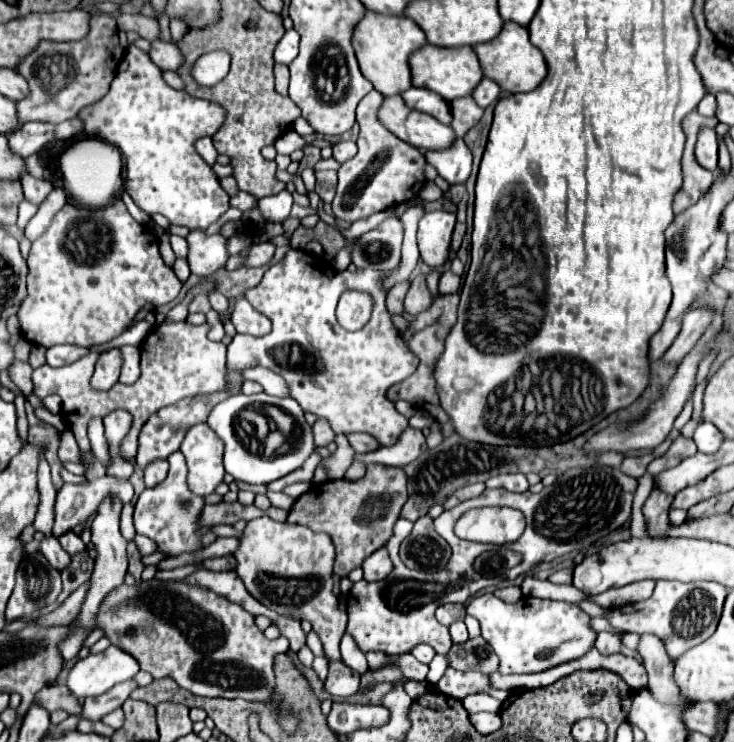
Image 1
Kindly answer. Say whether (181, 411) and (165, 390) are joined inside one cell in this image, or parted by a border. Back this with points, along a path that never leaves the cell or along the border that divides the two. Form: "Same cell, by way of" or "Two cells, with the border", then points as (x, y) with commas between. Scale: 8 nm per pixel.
Two cells, with the border (144, 427), (144, 424), (158, 410), (166, 406), (171, 406), (186, 398), (192, 399), (201, 395), (214, 395), (216, 392)

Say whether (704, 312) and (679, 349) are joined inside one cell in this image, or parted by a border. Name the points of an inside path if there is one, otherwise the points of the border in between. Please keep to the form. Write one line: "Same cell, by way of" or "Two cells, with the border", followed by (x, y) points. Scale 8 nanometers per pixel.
Same cell, by way of (683, 337)

